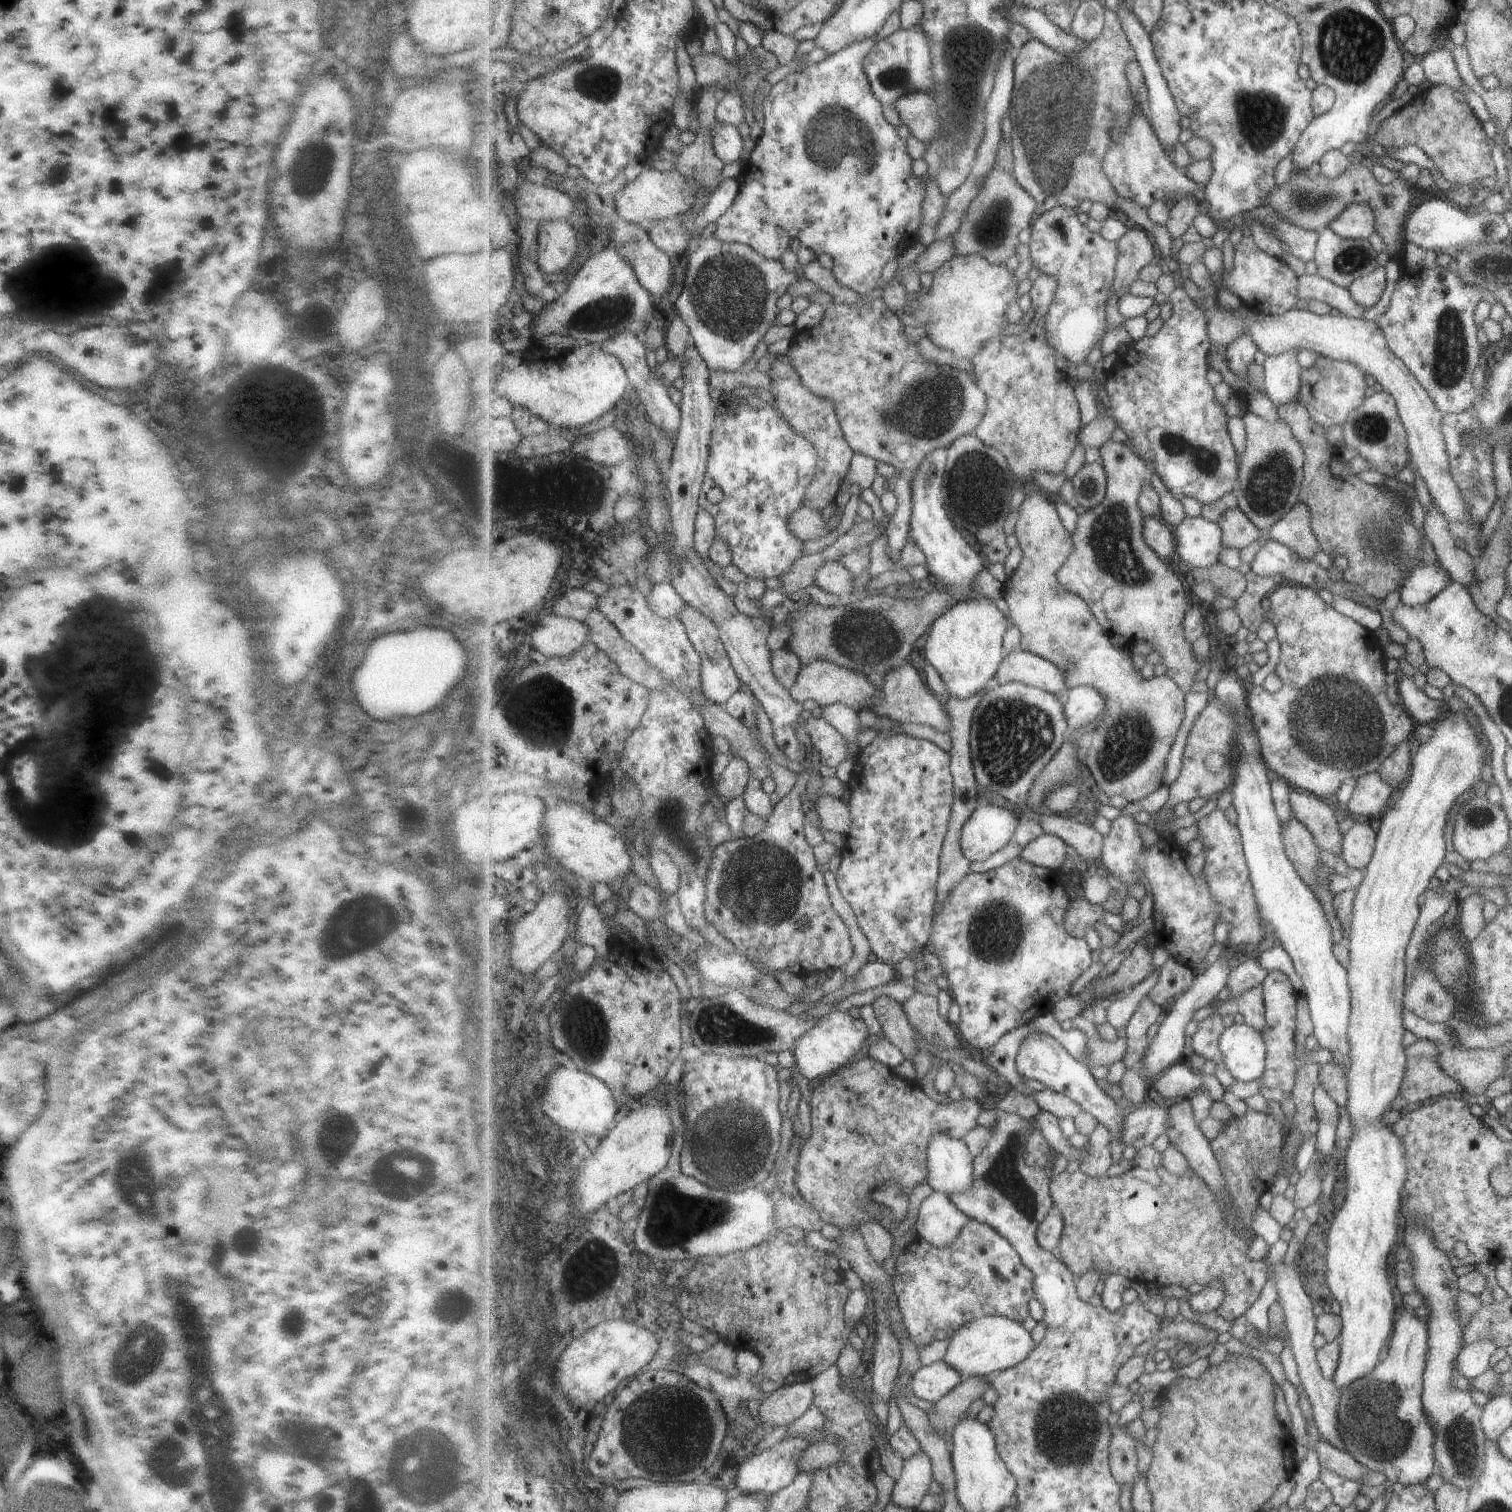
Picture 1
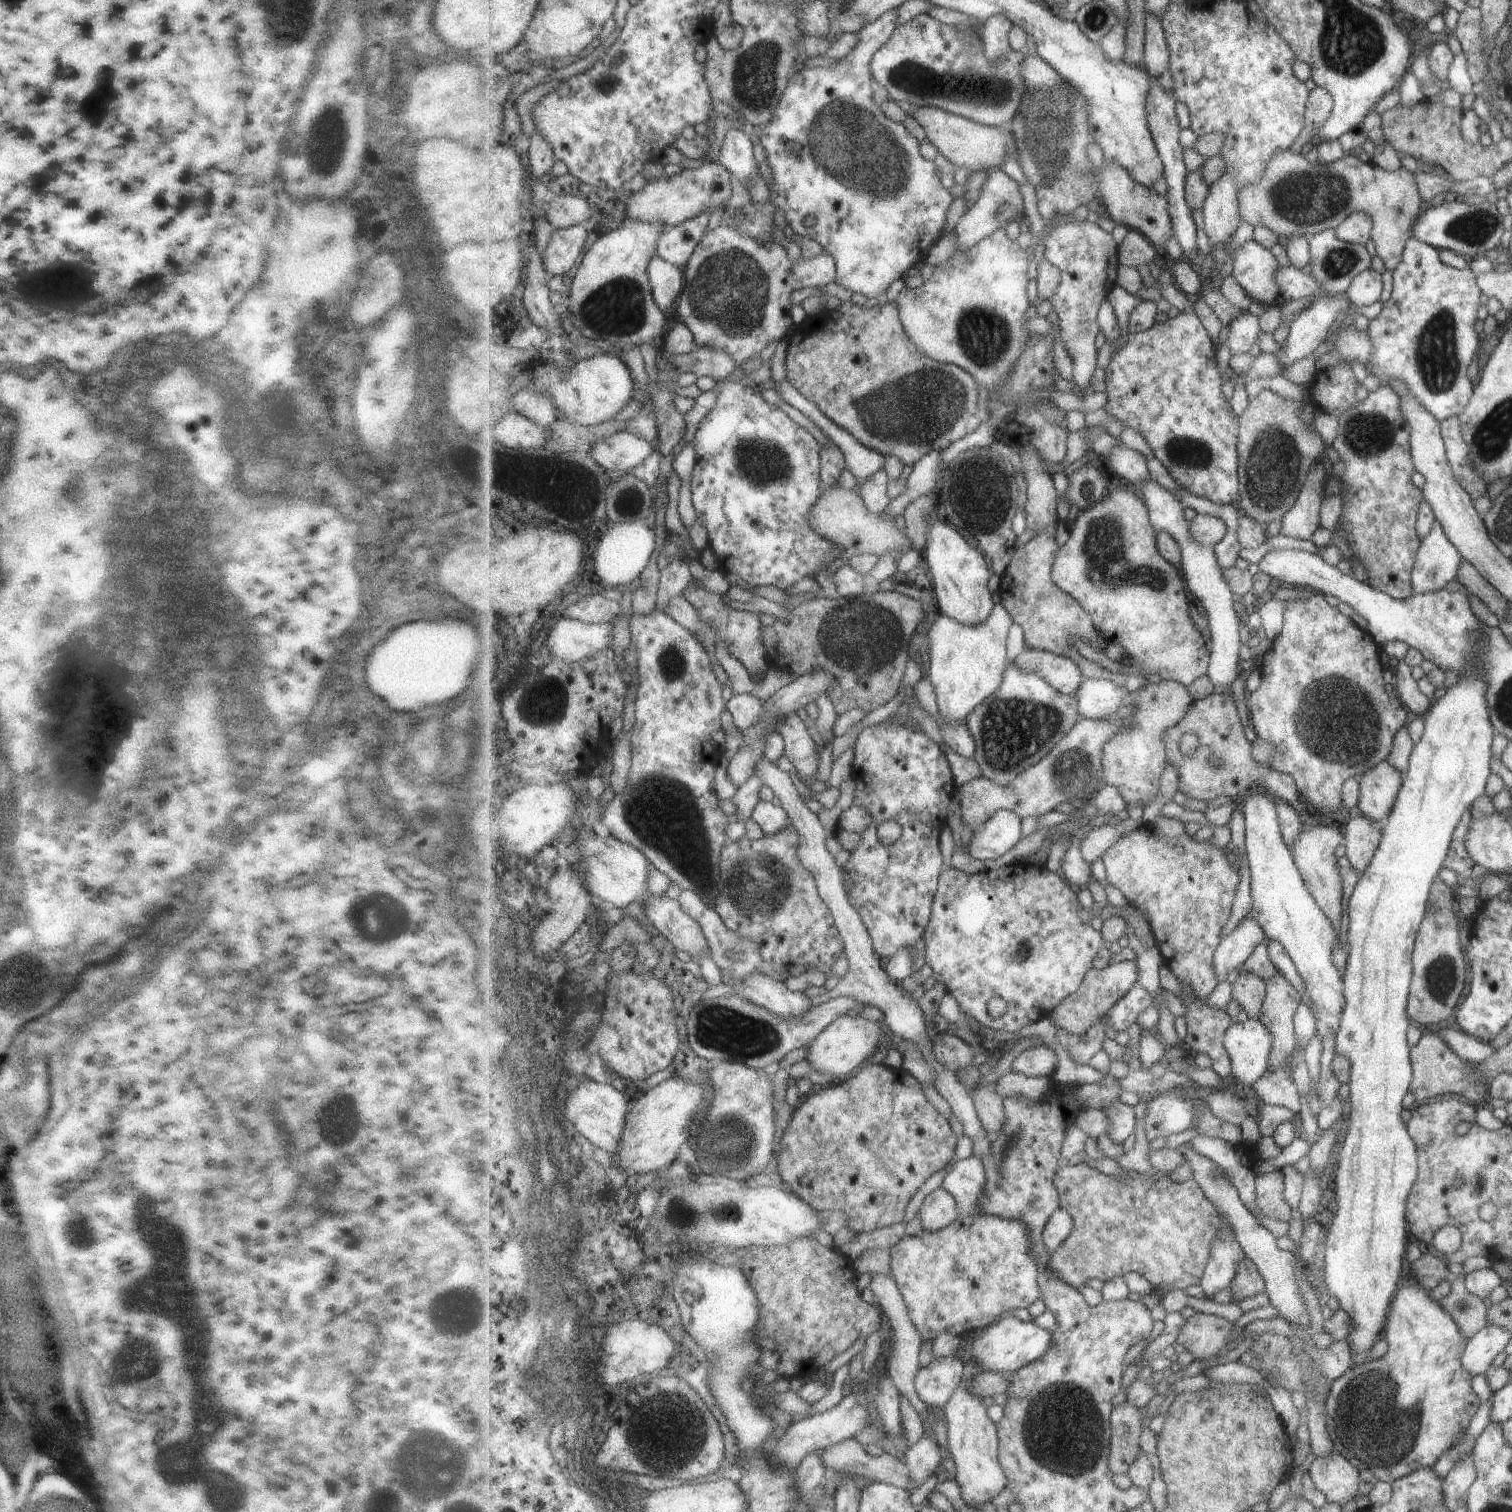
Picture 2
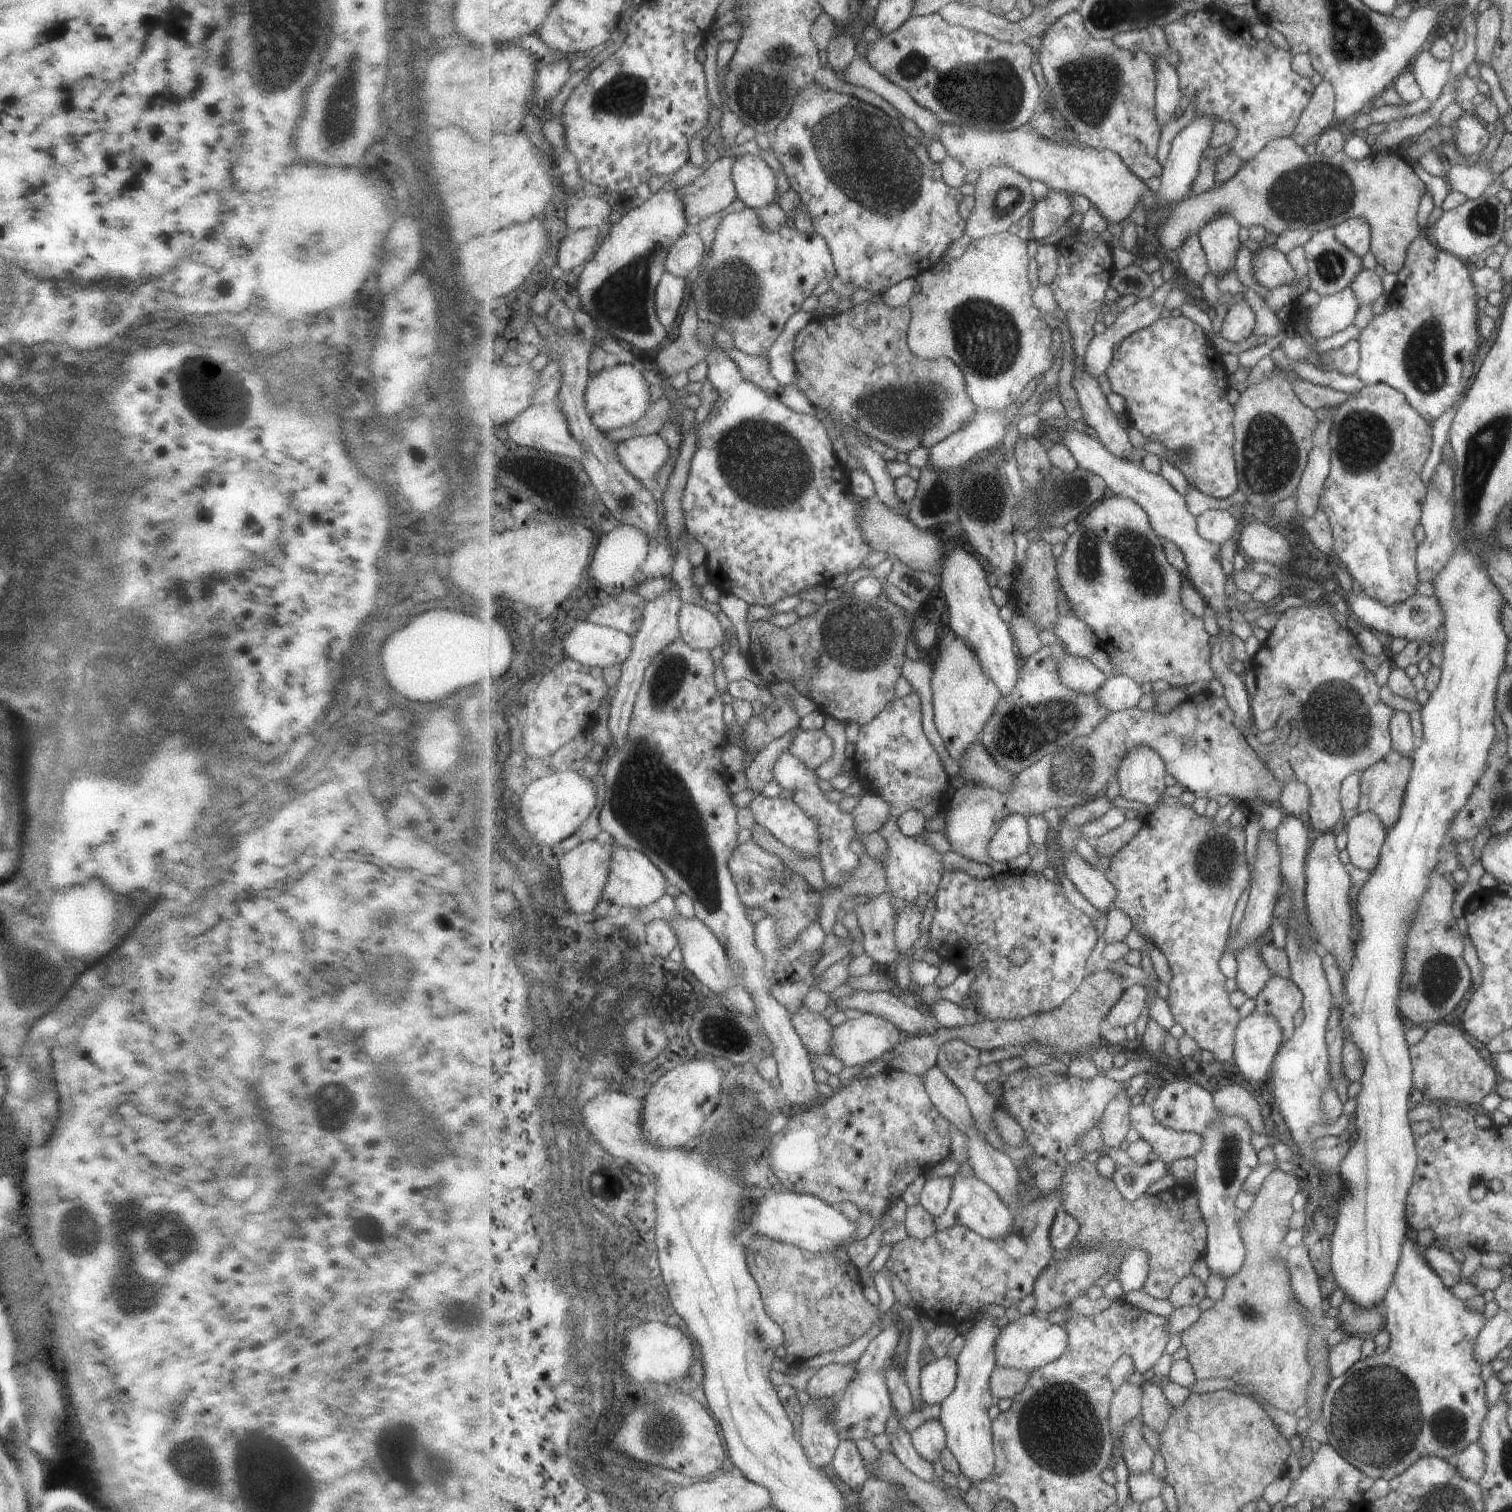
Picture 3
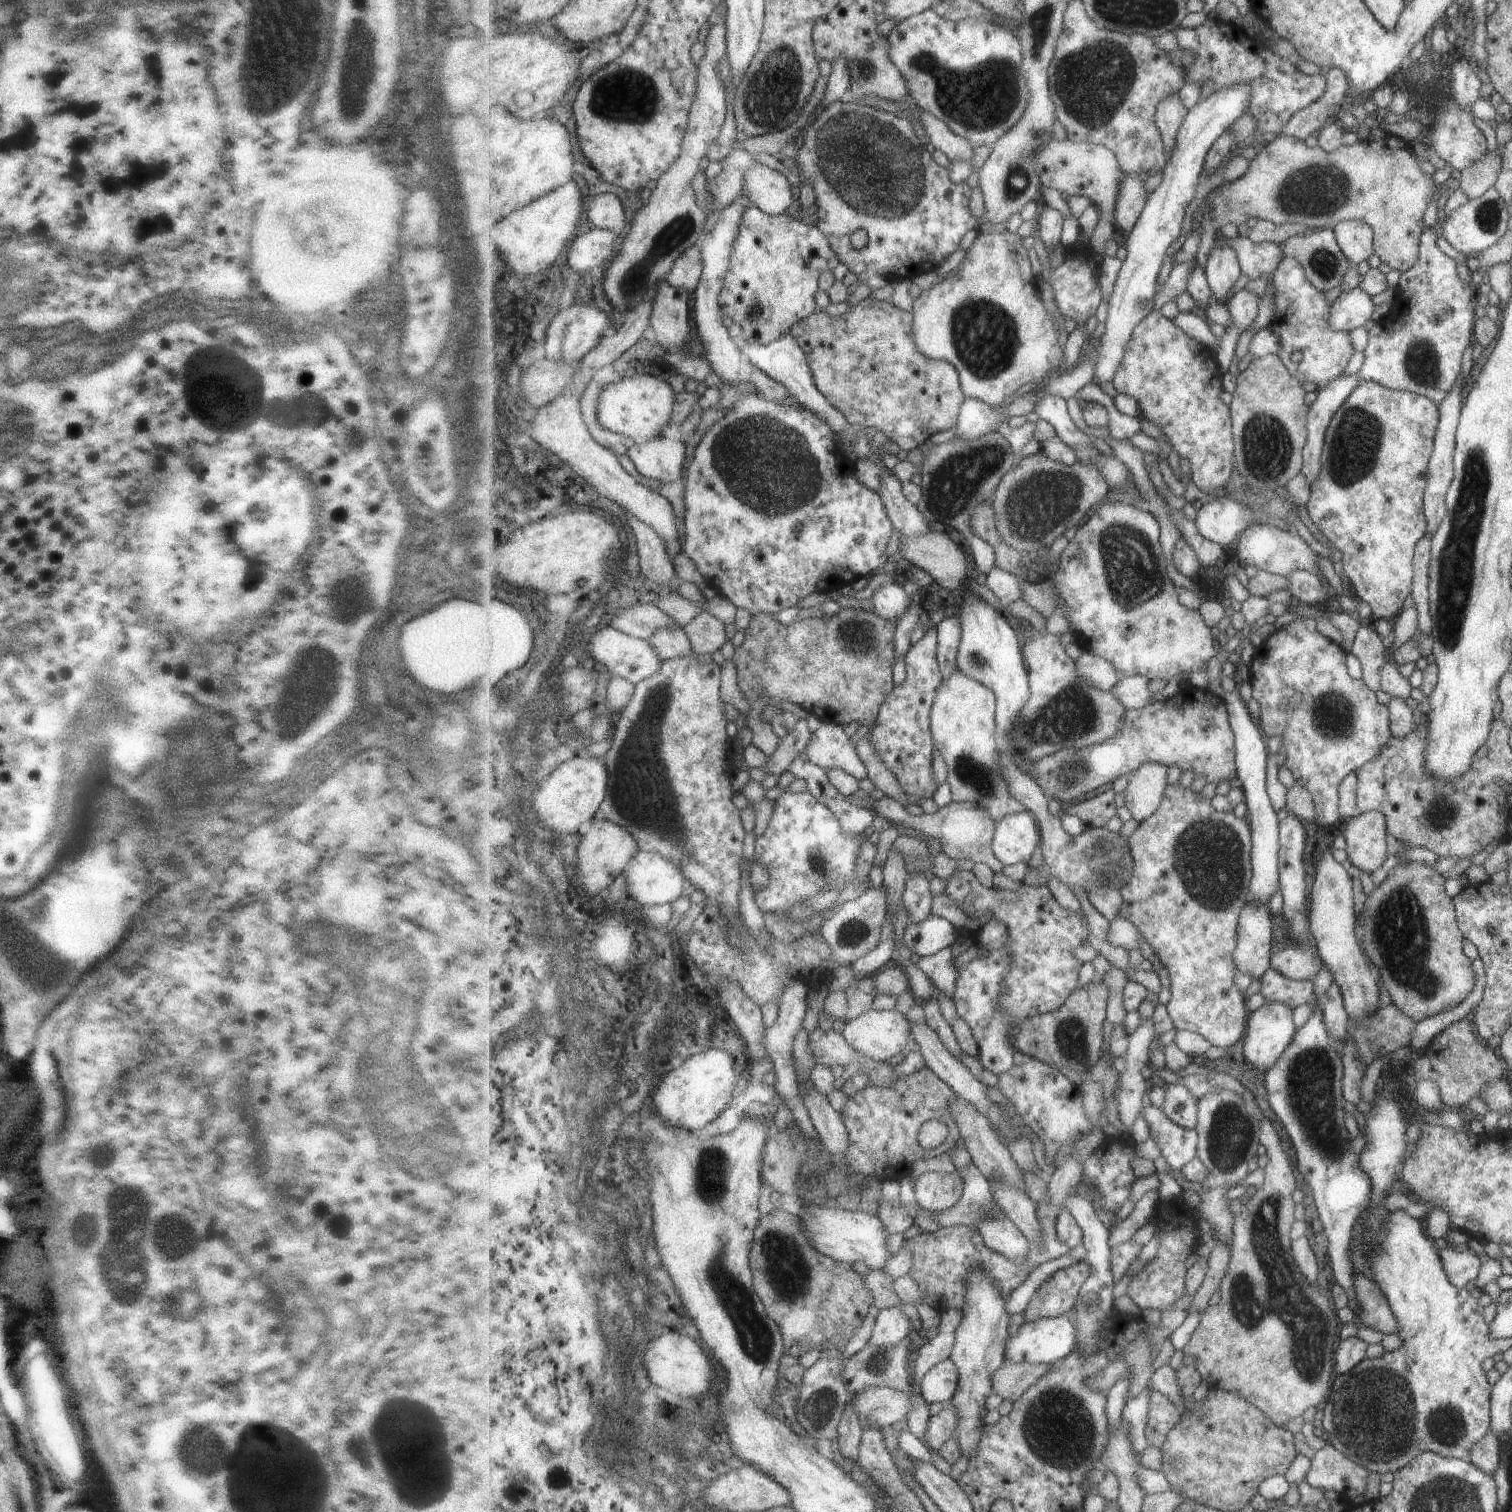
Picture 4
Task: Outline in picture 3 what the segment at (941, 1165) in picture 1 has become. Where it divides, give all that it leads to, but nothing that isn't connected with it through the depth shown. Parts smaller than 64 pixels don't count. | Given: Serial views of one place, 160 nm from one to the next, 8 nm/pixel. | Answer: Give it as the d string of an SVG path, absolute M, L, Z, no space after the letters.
M975 1173L967 1176L955 1174L953 1178L953 1192L948 1210L940 1217L934 1217L937 1231L955 1225L965 1225L990 1240L1008 1235L1012 1231L1016 1210L1011 1208L989 1183L983 1182Z

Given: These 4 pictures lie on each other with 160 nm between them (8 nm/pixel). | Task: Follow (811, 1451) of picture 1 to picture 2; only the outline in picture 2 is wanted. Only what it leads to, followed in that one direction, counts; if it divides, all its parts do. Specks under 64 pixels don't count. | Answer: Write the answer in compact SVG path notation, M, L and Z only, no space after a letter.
M847 1439L826 1448L822 1461L827 1470L837 1473L867 1477L871 1482L892 1484L904 1489L914 1490L910 1472L903 1459L883 1452L879 1457L869 1456L863 1445L855 1439Z

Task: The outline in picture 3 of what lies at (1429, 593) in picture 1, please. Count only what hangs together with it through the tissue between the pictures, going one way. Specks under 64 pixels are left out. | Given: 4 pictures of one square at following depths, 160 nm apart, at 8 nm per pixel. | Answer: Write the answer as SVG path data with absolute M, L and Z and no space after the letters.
M1442 459L1433 470L1432 476L1427 482L1427 496L1420 508L1419 523L1422 526L1423 536L1419 546L1416 547L1416 579L1421 582L1429 582L1441 571L1449 557L1454 553L1455 542L1452 532L1452 490L1454 468Z

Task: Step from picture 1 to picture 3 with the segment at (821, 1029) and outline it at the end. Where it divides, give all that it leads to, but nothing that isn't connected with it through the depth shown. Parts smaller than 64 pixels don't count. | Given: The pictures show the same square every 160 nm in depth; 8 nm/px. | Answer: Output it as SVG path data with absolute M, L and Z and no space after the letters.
M862 1013L860 1017L849 1019L834 1027L832 1032L832 1054L838 1058L844 1066L867 1066L878 1058L881 1058L885 1052L894 1050L903 1043L905 1035L900 1028L890 1020L883 1017L872 1015L871 1013Z

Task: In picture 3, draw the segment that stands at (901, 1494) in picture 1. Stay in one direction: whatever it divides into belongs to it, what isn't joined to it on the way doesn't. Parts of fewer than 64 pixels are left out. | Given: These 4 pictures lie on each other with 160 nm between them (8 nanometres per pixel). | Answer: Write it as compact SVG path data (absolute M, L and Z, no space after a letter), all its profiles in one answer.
M940 1419L927 1421L912 1432L912 1441L918 1455L933 1464L941 1458L946 1445L946 1430Z

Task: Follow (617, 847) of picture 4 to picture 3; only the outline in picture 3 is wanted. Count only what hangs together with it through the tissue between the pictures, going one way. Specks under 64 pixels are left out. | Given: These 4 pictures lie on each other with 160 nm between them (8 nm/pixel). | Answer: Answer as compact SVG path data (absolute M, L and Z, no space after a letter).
M594 838L565 852L565 856L561 858L561 866L559 866L561 888L563 888L561 892L567 906L573 908L573 912L577 912L577 914L585 912L587 914L587 912L593 912L599 907L600 901L603 900L603 888L605 888L605 883L608 882L610 862L615 846L614 840L612 844L611 842L603 844L603 842L599 842Z

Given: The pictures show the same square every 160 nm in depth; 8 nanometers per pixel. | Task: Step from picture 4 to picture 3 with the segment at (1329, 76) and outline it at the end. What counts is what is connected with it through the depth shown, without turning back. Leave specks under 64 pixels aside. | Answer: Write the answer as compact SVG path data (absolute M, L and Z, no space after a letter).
M1323 80L1316 86L1312 100L1302 112L1294 138L1305 146L1336 125L1336 90L1332 82Z

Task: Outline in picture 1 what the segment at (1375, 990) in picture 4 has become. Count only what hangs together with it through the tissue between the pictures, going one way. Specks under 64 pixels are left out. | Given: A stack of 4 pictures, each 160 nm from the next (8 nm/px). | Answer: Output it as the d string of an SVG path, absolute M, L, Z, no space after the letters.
M1293 815L1282 828L1282 839L1288 857L1297 872L1313 888L1317 882L1317 868L1321 858L1320 845L1313 833Z

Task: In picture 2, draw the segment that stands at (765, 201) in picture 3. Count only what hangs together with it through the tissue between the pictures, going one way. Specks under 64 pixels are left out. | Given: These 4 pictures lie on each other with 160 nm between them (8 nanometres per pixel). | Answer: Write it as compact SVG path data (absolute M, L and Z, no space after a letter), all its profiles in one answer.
M741 129L728 130L717 160L745 186L755 174L759 174L755 154L753 154L753 142Z

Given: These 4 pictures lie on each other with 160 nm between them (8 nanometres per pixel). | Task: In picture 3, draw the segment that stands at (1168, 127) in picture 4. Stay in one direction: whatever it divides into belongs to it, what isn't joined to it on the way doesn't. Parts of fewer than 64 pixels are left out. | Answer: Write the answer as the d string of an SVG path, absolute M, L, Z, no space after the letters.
M1167 54L1155 57L1157 71L1156 117L1163 126L1167 122L1175 120L1179 102L1184 95L1176 66L1168 62L1165 59L1166 56Z

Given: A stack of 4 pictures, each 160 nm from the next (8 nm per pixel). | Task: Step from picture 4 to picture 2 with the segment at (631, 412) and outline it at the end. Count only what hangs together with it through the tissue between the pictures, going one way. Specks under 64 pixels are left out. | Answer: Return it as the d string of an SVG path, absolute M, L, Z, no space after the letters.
M612 351L580 359L570 369L562 371L556 364L538 360L530 365L532 379L527 388L549 395L557 407L559 418L578 425L596 425L611 420L637 395L637 382L628 365Z

